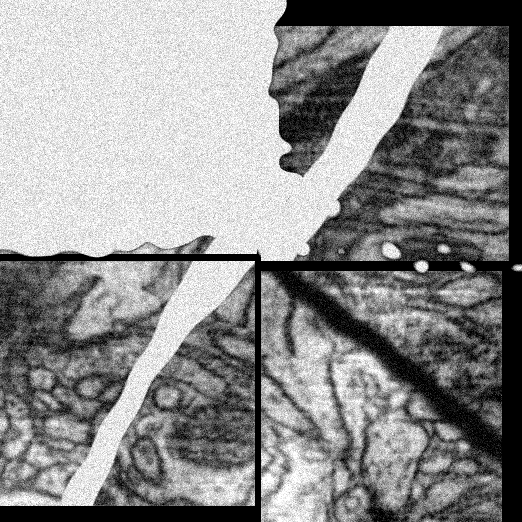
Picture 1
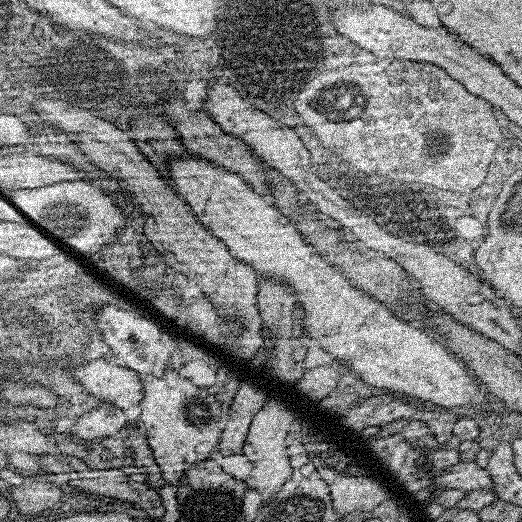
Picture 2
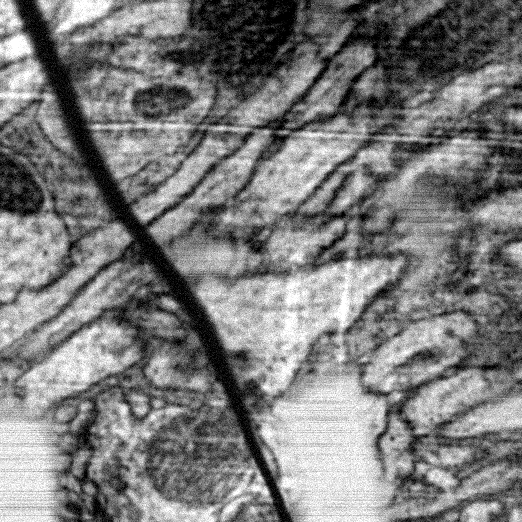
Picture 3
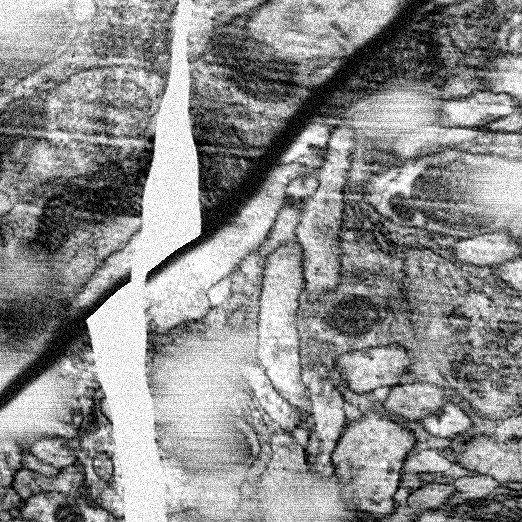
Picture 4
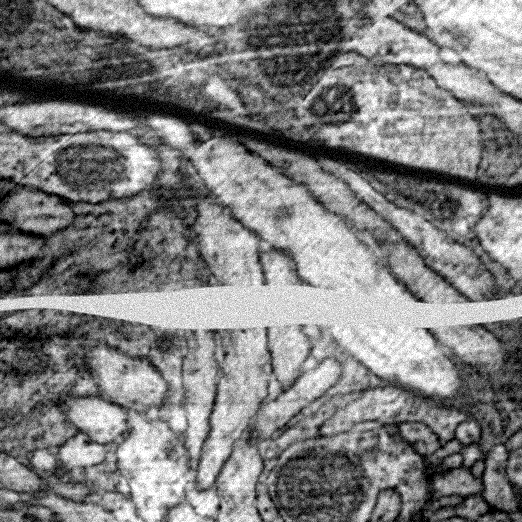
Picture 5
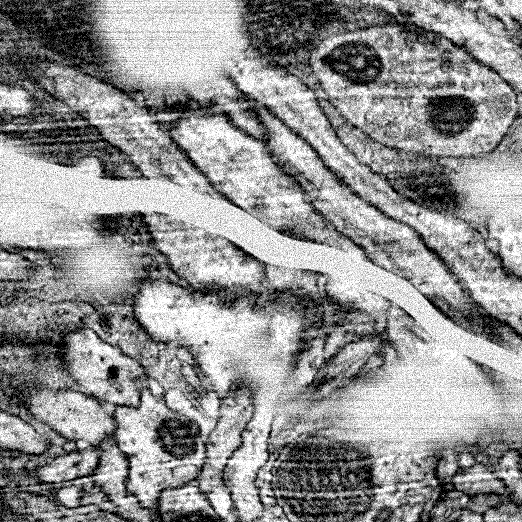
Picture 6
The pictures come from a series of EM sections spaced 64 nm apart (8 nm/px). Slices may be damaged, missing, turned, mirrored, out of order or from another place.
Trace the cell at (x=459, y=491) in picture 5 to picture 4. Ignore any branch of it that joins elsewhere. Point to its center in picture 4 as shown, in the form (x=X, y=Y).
(x=61, y=454)

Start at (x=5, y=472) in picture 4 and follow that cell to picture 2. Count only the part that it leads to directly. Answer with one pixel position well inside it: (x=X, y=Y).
(x=508, y=486)

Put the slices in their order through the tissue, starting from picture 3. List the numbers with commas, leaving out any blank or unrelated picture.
3, 6, 2, 5, 1, 4

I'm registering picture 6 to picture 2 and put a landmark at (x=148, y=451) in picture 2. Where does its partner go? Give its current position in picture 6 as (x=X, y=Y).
(x=128, y=482)

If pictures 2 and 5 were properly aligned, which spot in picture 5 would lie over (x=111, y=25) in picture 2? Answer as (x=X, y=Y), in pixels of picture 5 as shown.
(x=132, y=20)

